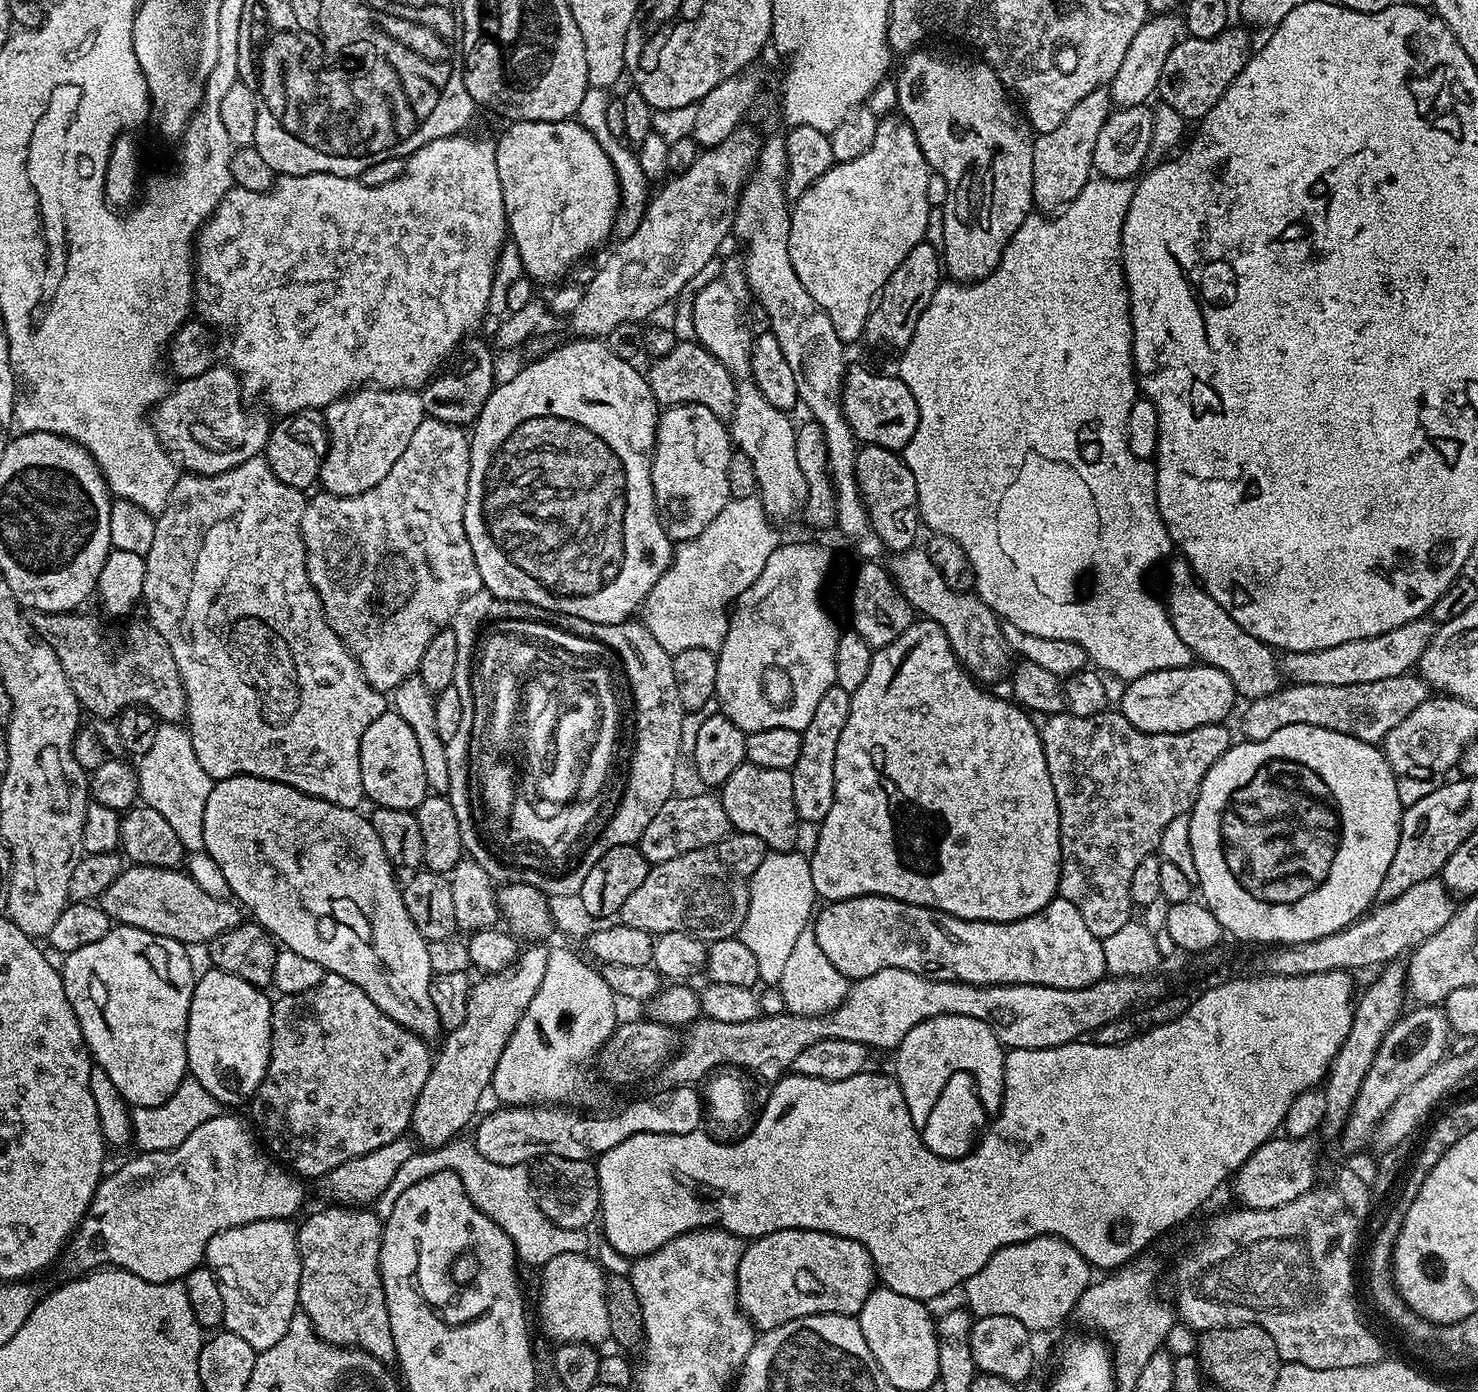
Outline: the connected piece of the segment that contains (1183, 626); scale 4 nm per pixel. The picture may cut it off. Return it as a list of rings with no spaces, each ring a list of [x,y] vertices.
[[[1176,558],[1176,561],[1168,568],[1166,607],[1178,638],[1186,642],[1186,646],[1199,663],[1222,670],[1222,674],[1230,677],[1232,685],[1236,688],[1237,697],[1244,699],[1245,696],[1245,701],[1251,702],[1268,694],[1274,694],[1282,687],[1282,669],[1278,663],[1277,653],[1258,638],[1254,638],[1254,634],[1246,634],[1246,630],[1242,630],[1242,626],[1238,626],[1238,622],[1234,622],[1234,618],[1230,618],[1230,614],[1226,614],[1226,610],[1222,610],[1222,606],[1218,606],[1214,598],[1210,598],[1203,584],[1192,575],[1187,563],[1180,558]]]

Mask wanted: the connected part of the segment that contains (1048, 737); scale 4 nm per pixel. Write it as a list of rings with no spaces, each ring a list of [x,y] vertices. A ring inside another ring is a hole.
[[[1105,710],[1094,714],[1090,718],[1078,718],[1068,711],[1057,712],[1055,716],[1049,716],[1043,721],[1040,728],[1042,746],[1046,754],[1046,770],[1050,770],[1050,782],[1054,782],[1054,798],[1058,802],[1058,814],[1060,815],[1060,890],[1059,899],[1071,902],[1078,909],[1078,914],[1086,918],[1086,926],[1090,934],[1094,934],[1102,942],[1110,938],[1110,934],[1122,930],[1128,921],[1133,919],[1134,905],[1130,898],[1130,878],[1134,878],[1134,869],[1142,858],[1153,855],[1159,849],[1162,830],[1174,822],[1174,818],[1186,816],[1191,813],[1194,802],[1200,793],[1202,782],[1206,774],[1226,754],[1234,743],[1234,737],[1227,732],[1224,724],[1211,724],[1210,726],[1198,726],[1194,730],[1185,732],[1143,732],[1133,726],[1119,710]]]

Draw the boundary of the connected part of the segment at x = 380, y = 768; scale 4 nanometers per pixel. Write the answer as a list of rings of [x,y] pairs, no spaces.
[[[394,710],[384,711],[370,722],[370,726],[366,726],[360,747],[360,769],[365,797],[381,808],[411,812],[430,794],[426,769],[422,767],[422,753],[418,750],[418,738],[414,738],[414,730],[410,730],[410,726],[406,726]]]

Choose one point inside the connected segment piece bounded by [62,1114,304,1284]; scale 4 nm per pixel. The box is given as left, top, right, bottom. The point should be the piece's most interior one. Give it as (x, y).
(153, 1217)

